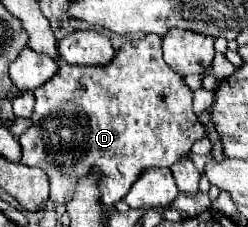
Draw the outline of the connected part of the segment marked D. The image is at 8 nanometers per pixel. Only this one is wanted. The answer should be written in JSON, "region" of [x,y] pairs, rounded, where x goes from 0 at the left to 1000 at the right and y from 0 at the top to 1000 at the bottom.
{"region":[[[593,150],[569,176],[512,176],[472,220],[464,256],[423,291],[286,291],[246,273],[238,317],[190,370],[141,388],[133,414],[133,555],[77,599],[93,670],[85,722],[149,731],[198,775],[206,881],[238,899],[286,872],[302,793],[367,731],[399,731],[415,758],[415,793],[399,811],[415,846],[415,899],[472,899],[520,846],[577,740],[681,740],[730,687],[762,678],[786,617],[835,599],[827,555],[770,476],[778,396],[738,361],[738,335],[698,317],[657,264],[649,167],[633,150]]]}

